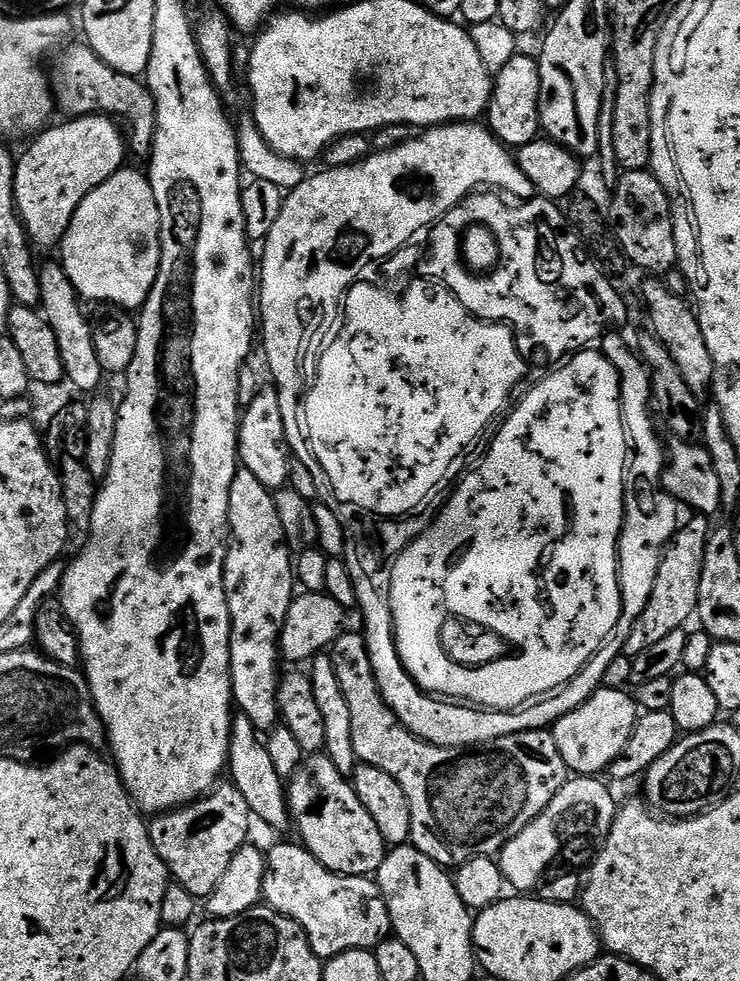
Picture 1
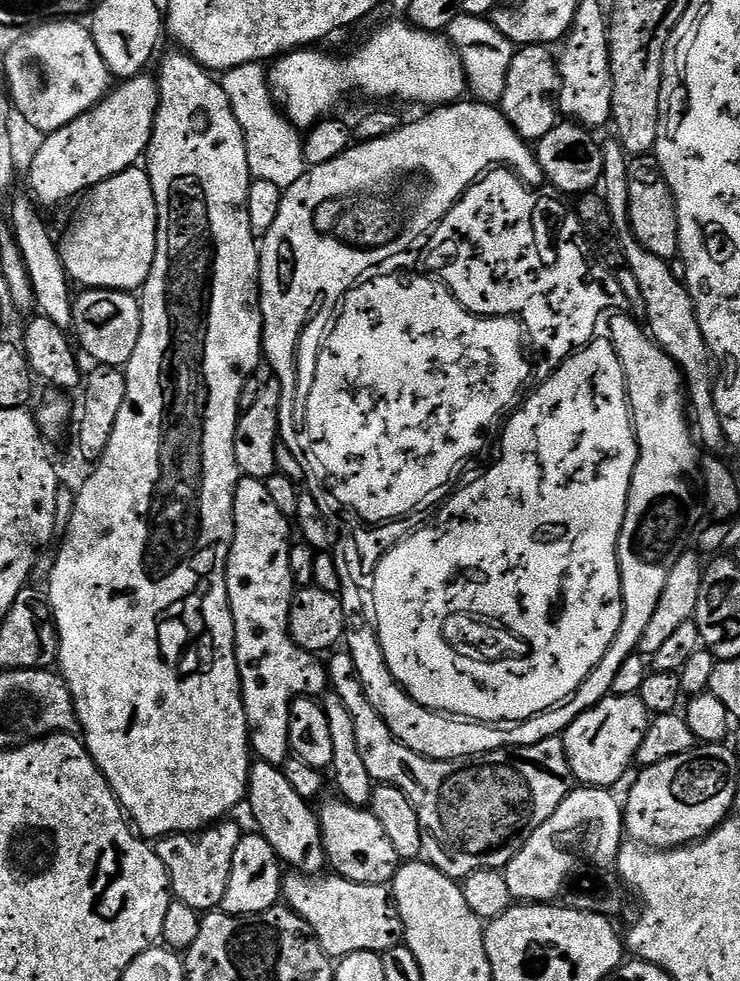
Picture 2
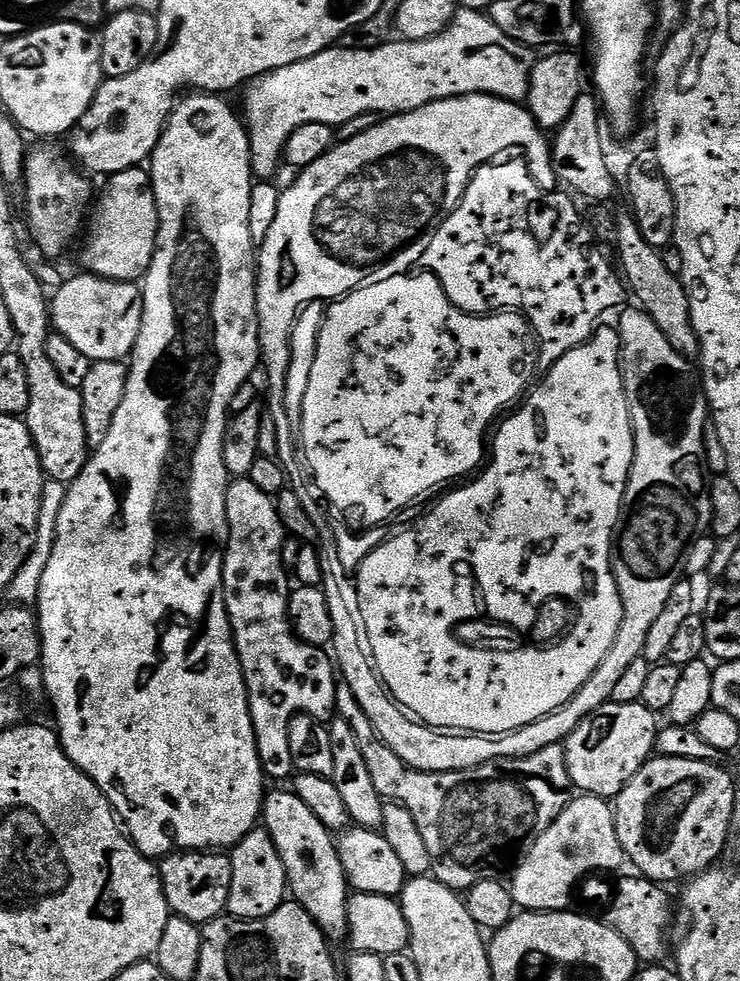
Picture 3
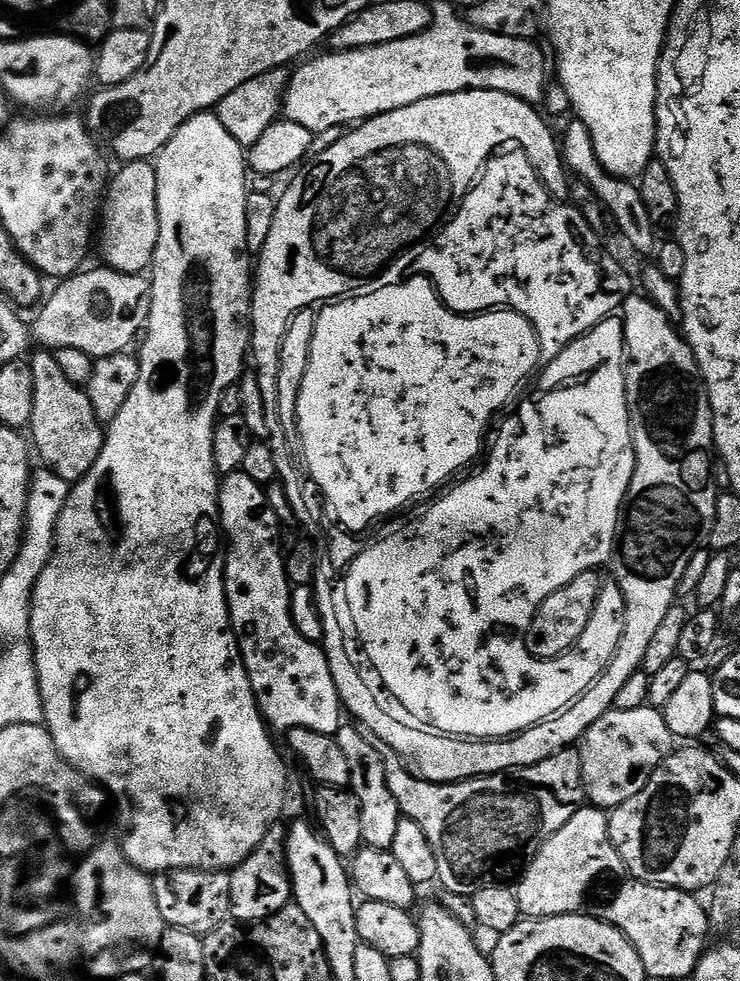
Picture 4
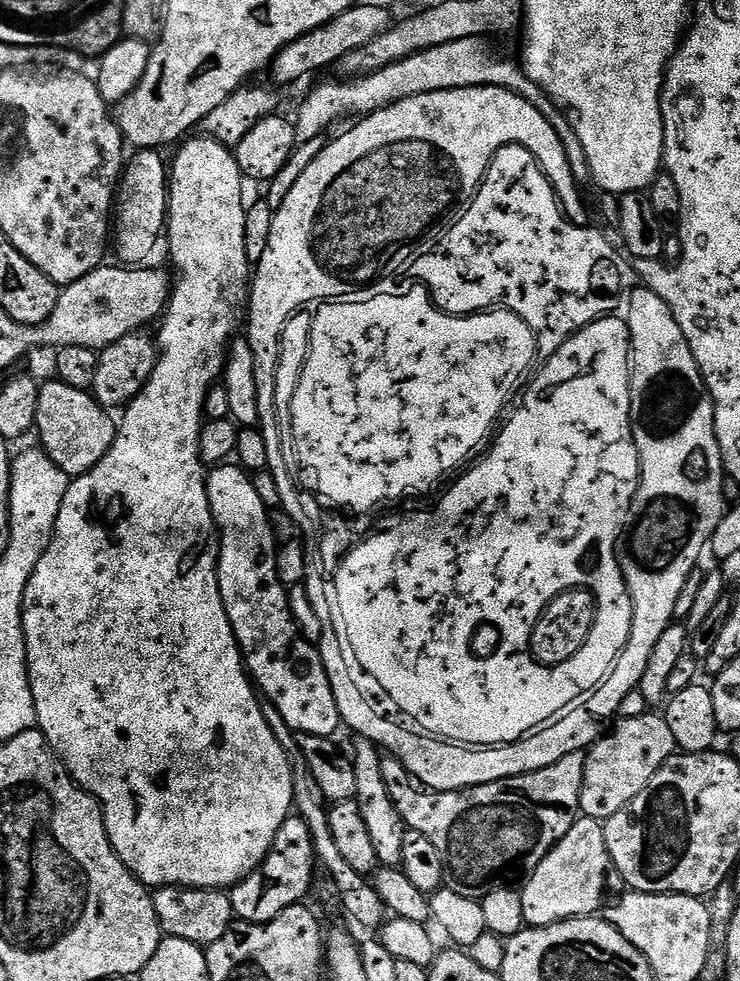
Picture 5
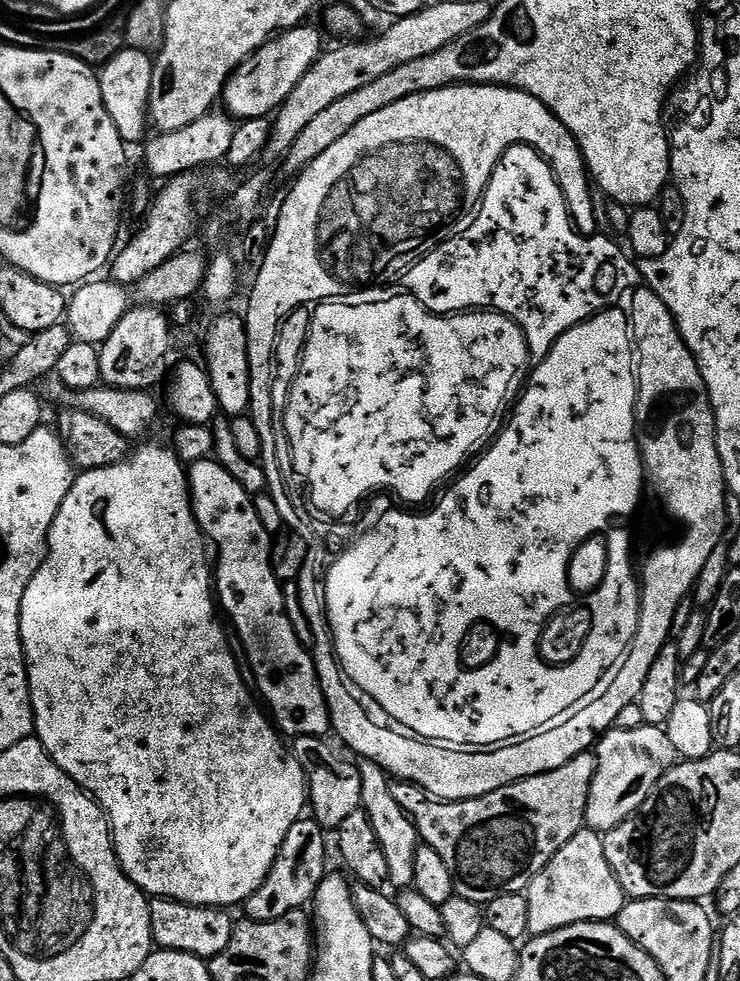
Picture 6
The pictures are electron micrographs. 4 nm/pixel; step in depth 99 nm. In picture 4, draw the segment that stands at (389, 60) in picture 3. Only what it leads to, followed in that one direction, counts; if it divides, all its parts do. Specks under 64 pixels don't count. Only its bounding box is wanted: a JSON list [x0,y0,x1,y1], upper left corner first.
[283,3,550,134]

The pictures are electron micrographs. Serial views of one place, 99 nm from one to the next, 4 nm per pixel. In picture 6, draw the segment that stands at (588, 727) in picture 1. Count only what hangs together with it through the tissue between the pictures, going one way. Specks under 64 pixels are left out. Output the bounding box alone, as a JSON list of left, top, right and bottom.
[584,726,678,834]

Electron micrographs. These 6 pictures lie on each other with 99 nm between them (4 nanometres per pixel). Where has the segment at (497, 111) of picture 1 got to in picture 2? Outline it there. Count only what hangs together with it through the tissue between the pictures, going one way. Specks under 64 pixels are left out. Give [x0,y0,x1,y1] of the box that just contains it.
[500,45,560,142]

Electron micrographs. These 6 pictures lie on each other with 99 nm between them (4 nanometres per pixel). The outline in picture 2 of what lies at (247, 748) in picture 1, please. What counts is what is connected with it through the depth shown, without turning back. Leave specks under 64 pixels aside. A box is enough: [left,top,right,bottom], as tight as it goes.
[246,760,326,876]

